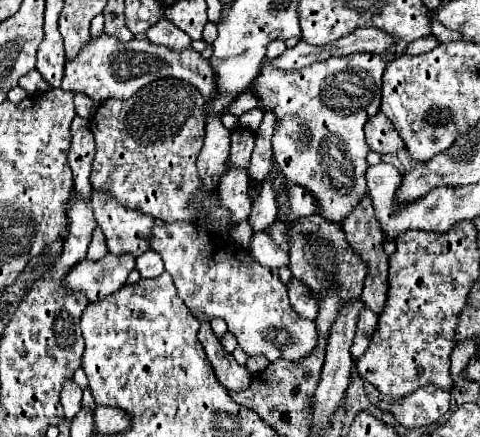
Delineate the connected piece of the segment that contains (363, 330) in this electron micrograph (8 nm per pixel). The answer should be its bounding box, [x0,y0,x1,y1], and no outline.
[350,309,378,359]

